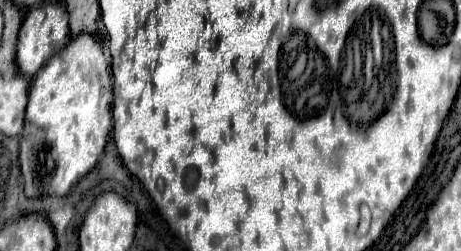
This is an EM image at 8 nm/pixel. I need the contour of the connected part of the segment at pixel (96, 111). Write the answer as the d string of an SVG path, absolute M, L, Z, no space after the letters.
M92 35L70 39L62 55L54 55L30 87L24 133L20 139L20 169L28 197L66 195L104 155L112 127L112 75L102 43Z

